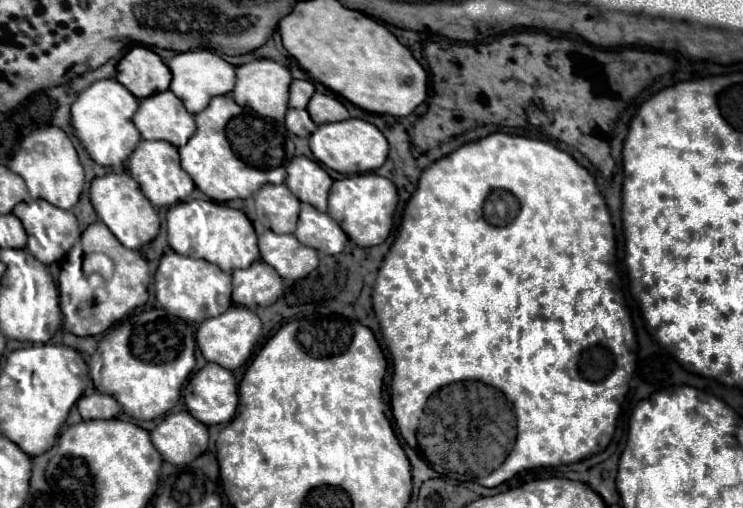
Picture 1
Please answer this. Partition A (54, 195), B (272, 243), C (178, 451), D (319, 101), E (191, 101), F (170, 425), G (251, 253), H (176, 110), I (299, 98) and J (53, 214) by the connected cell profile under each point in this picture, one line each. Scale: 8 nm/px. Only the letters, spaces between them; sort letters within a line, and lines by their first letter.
A
B
C F
D
E
G
H
I
J

